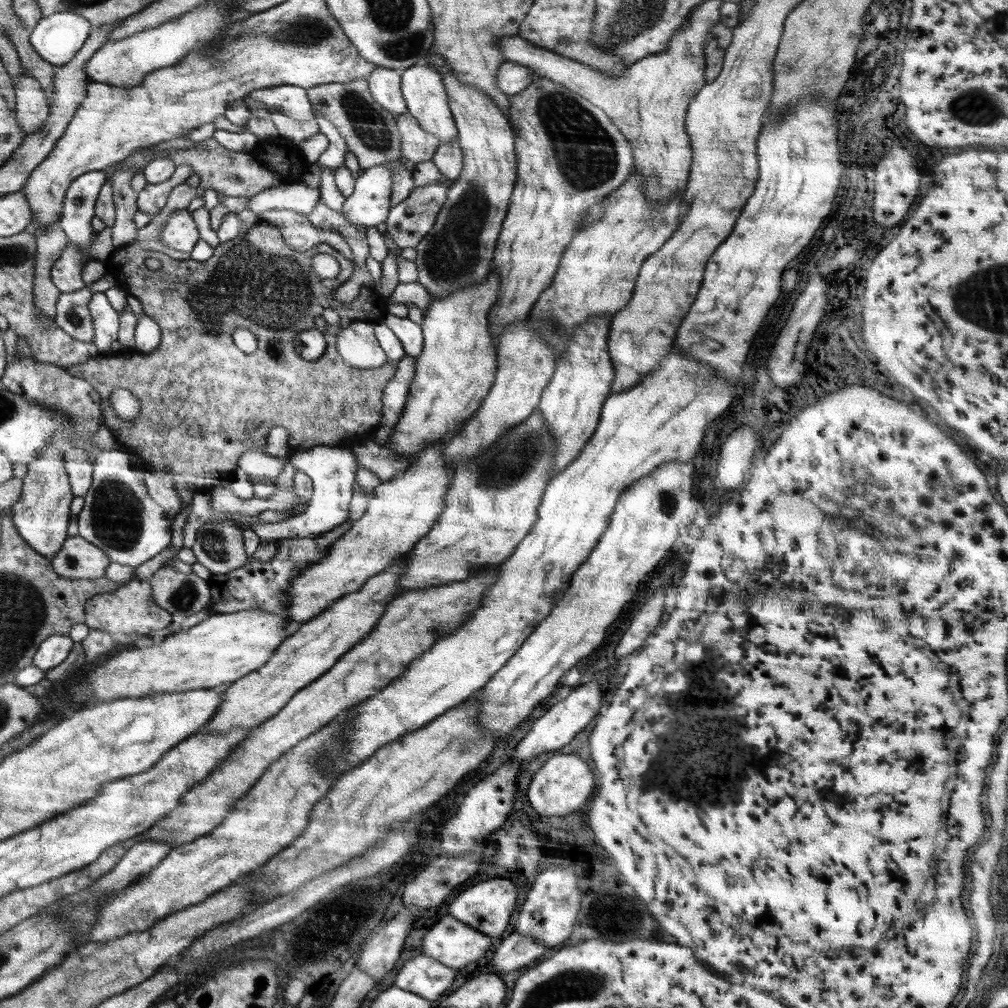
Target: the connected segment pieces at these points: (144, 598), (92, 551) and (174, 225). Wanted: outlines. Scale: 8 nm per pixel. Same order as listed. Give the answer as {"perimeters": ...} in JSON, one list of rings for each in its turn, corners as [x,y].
{"perimeters":[[[[132,579],[110,593],[94,595],[85,605],[85,623],[88,630],[108,632],[117,642],[124,642],[125,637],[136,637],[138,642],[149,641],[152,630],[167,628],[171,622],[171,614],[155,603],[148,580]]],[[[80,535],[67,537],[63,548],[51,562],[62,578],[70,580],[97,580],[105,576],[111,565],[109,556],[94,543]]],[[[186,209],[178,210],[164,225],[161,241],[172,250],[190,253],[201,240],[193,214]]]]}

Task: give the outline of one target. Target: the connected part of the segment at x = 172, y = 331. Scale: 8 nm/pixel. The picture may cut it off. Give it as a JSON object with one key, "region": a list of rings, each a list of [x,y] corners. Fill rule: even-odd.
{"region":[[[260,220],[255,226],[252,226],[246,231],[246,234],[228,240],[228,242],[221,242],[213,249],[213,256],[205,261],[195,261],[192,258],[186,260],[171,259],[163,252],[156,252],[155,250],[142,250],[134,243],[124,244],[121,248],[116,248],[111,255],[103,261],[105,264],[107,274],[115,278],[117,286],[127,292],[128,295],[136,297],[141,303],[143,314],[151,318],[158,324],[161,330],[161,341],[151,353],[142,354],[135,351],[133,357],[127,360],[118,354],[98,354],[88,361],[65,367],[71,375],[76,378],[85,379],[86,382],[91,383],[94,388],[101,395],[101,402],[103,406],[103,421],[104,425],[115,434],[116,442],[120,450],[125,451],[129,455],[136,456],[136,458],[143,458],[147,463],[147,467],[152,471],[159,473],[168,473],[174,481],[175,487],[181,496],[181,510],[191,504],[193,496],[197,492],[210,490],[212,487],[225,484],[228,472],[233,472],[237,468],[238,458],[246,451],[265,452],[267,443],[267,436],[272,429],[282,427],[289,432],[289,452],[290,454],[304,452],[310,450],[313,446],[326,445],[329,447],[338,446],[344,442],[357,441],[371,434],[378,428],[378,422],[383,416],[383,392],[388,382],[395,373],[395,364],[390,362],[376,367],[375,369],[358,368],[344,362],[342,357],[338,354],[336,348],[337,334],[346,328],[349,323],[353,321],[364,321],[376,325],[386,317],[388,312],[387,299],[381,298],[375,291],[373,286],[364,285],[360,288],[358,296],[349,303],[338,302],[332,293],[338,287],[344,285],[352,276],[354,276],[354,267],[350,260],[346,259],[342,252],[332,248],[329,244],[316,245],[314,248],[300,253],[299,251],[286,246],[283,239],[283,233],[276,226]],[[317,254],[329,254],[333,256],[340,263],[340,272],[336,278],[320,278],[314,274],[312,268],[312,257]],[[324,310],[334,310],[340,316],[340,324],[329,327],[324,332],[326,348],[323,355],[316,360],[304,360],[296,348],[296,338],[302,330],[316,329],[314,318],[322,317]],[[236,328],[248,328],[258,341],[256,352],[246,354],[241,352],[237,346],[234,346],[232,340],[232,333]],[[123,388],[129,390],[140,401],[140,412],[135,416],[134,420],[122,420],[118,418],[116,411],[111,405],[110,395],[113,390]]]}

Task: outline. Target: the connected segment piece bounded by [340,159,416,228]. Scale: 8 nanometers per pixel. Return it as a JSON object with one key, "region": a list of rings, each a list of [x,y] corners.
{"region":[[[402,159],[393,165],[367,169],[355,180],[352,195],[345,197],[340,214],[352,225],[382,228],[391,210],[392,171],[396,166],[414,173],[416,163]]]}

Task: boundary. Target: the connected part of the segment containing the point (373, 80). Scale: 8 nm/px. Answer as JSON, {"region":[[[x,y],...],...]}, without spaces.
{"region":[[[376,67],[367,77],[372,98],[396,116],[407,112],[401,91],[401,76],[398,70]]]}

